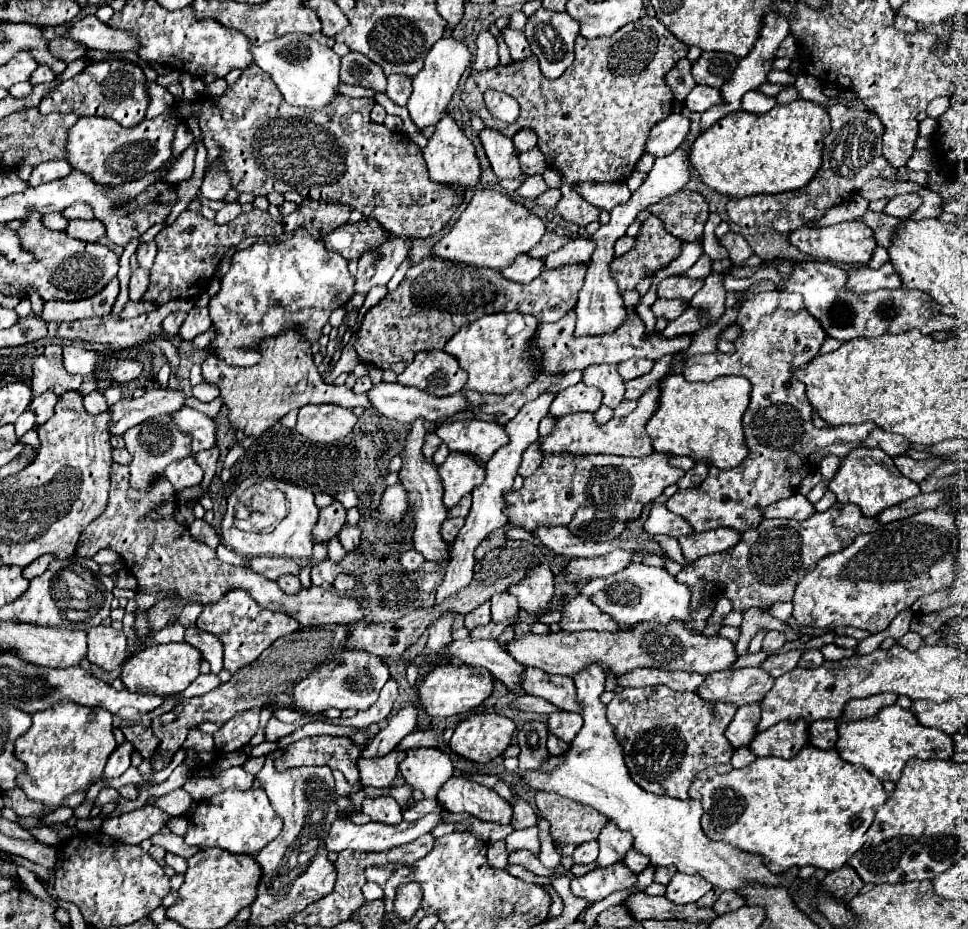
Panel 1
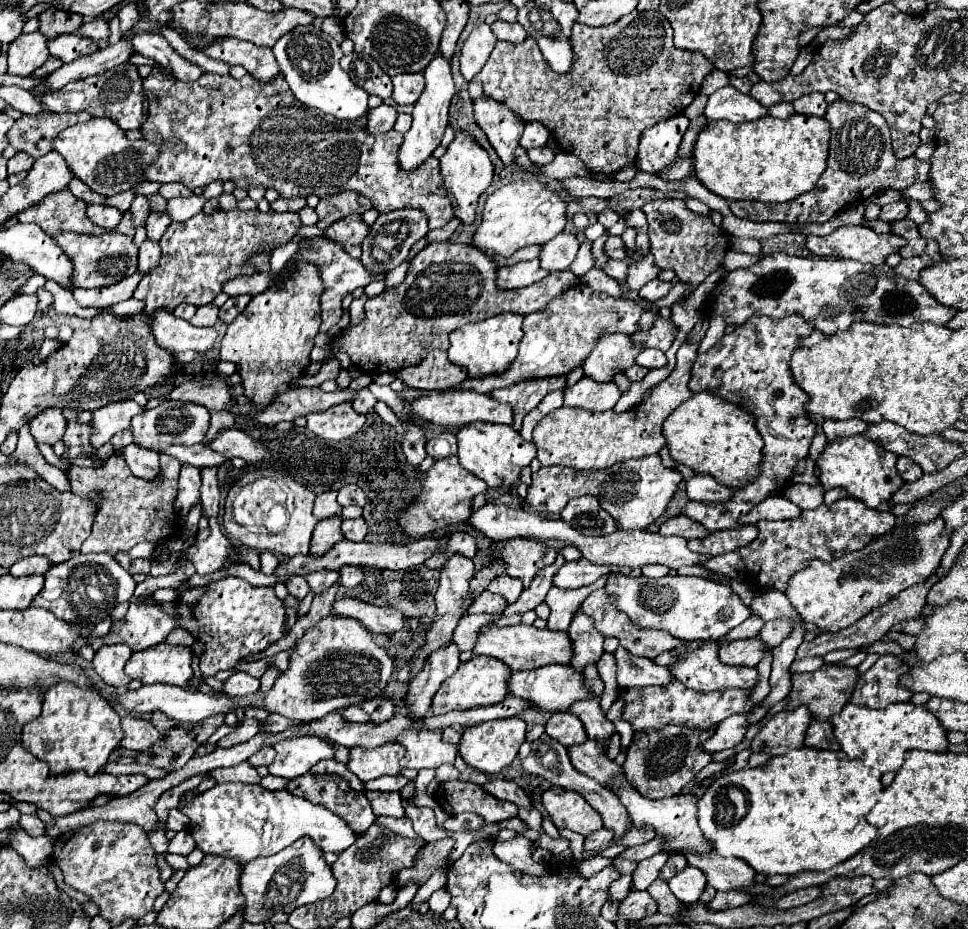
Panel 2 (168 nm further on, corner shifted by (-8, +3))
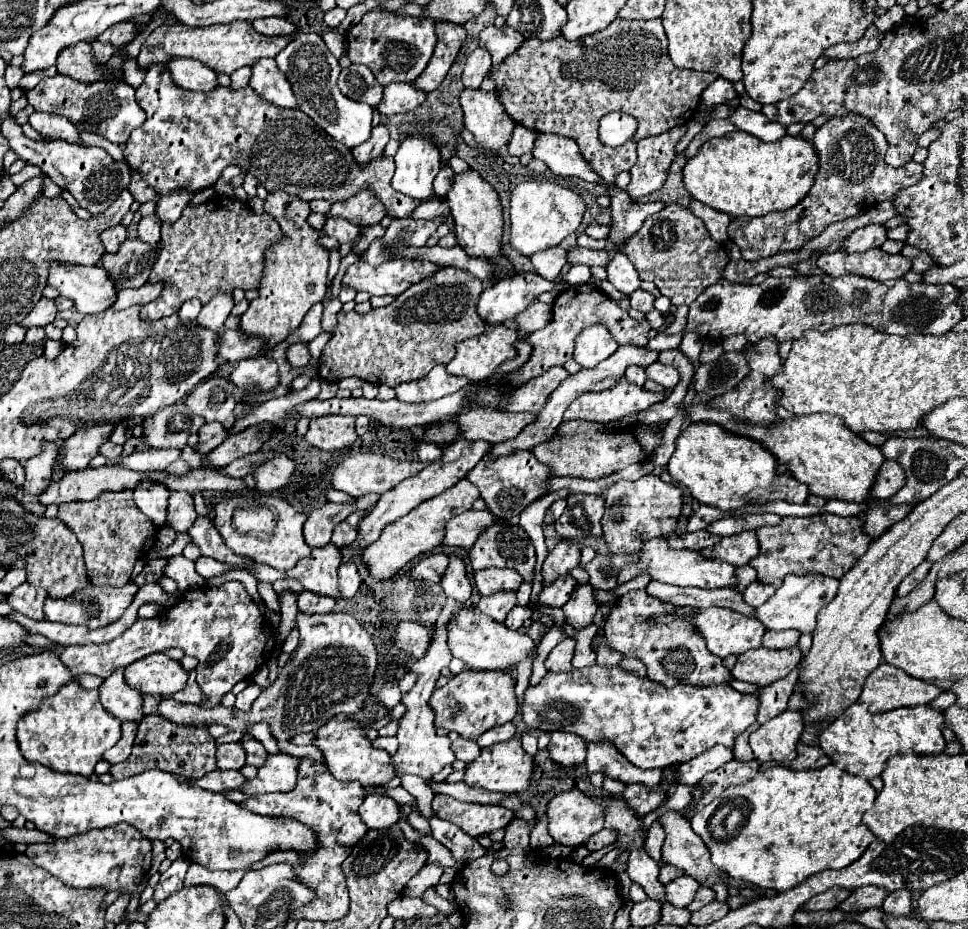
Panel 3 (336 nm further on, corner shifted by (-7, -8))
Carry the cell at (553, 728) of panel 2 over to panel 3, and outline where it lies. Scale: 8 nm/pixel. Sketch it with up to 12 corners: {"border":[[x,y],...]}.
{"border":[[563,730],[551,732],[549,754],[557,764],[585,762],[583,738]]}

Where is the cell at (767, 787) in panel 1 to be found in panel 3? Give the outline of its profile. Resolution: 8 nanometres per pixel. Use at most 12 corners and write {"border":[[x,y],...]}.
{"border":[[775,766],[691,818],[711,862],[783,892],[845,868],[877,792]]}

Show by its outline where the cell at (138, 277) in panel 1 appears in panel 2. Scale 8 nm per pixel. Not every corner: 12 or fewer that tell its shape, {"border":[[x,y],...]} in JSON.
{"border":[[140,245],[138,271],[152,271],[160,261],[160,245]]}

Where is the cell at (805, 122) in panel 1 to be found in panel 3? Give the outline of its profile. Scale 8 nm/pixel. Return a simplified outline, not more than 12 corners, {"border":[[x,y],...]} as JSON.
{"border":[[739,130],[683,168],[691,198],[729,216],[799,204],[819,154],[801,136]]}

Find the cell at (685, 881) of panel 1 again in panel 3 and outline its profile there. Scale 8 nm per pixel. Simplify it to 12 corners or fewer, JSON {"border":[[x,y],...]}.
{"border":[[691,876],[665,886],[667,900],[677,908],[693,902],[699,882]]}

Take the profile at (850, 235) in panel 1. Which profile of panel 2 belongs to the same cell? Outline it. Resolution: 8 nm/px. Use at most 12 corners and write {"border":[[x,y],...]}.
{"border":[[844,225],[826,237],[806,237],[820,257],[882,265],[904,237]]}

